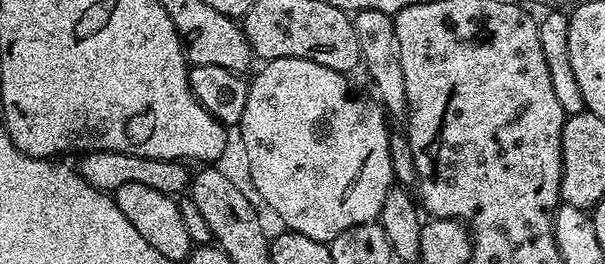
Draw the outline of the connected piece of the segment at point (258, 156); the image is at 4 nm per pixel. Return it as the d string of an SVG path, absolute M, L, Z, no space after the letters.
M278 58L260 66L263 67L260 68L259 75L255 79L252 77L247 87L245 112L239 121L237 133L243 137L243 150L247 153L247 170L251 173L251 182L255 185L256 192L263 197L264 204L287 225L284 227L290 233L309 236L309 240L317 240L328 244L337 236L341 236L341 232L345 232L357 224L376 221L382 212L385 196L388 196L395 182L393 164L390 162L391 132L389 127L387 128L389 118L384 107L370 97L368 97L369 99L358 98L357 95L351 94L351 86L347 83L348 75L346 73L333 68L325 68L325 64L317 64L313 60Z

